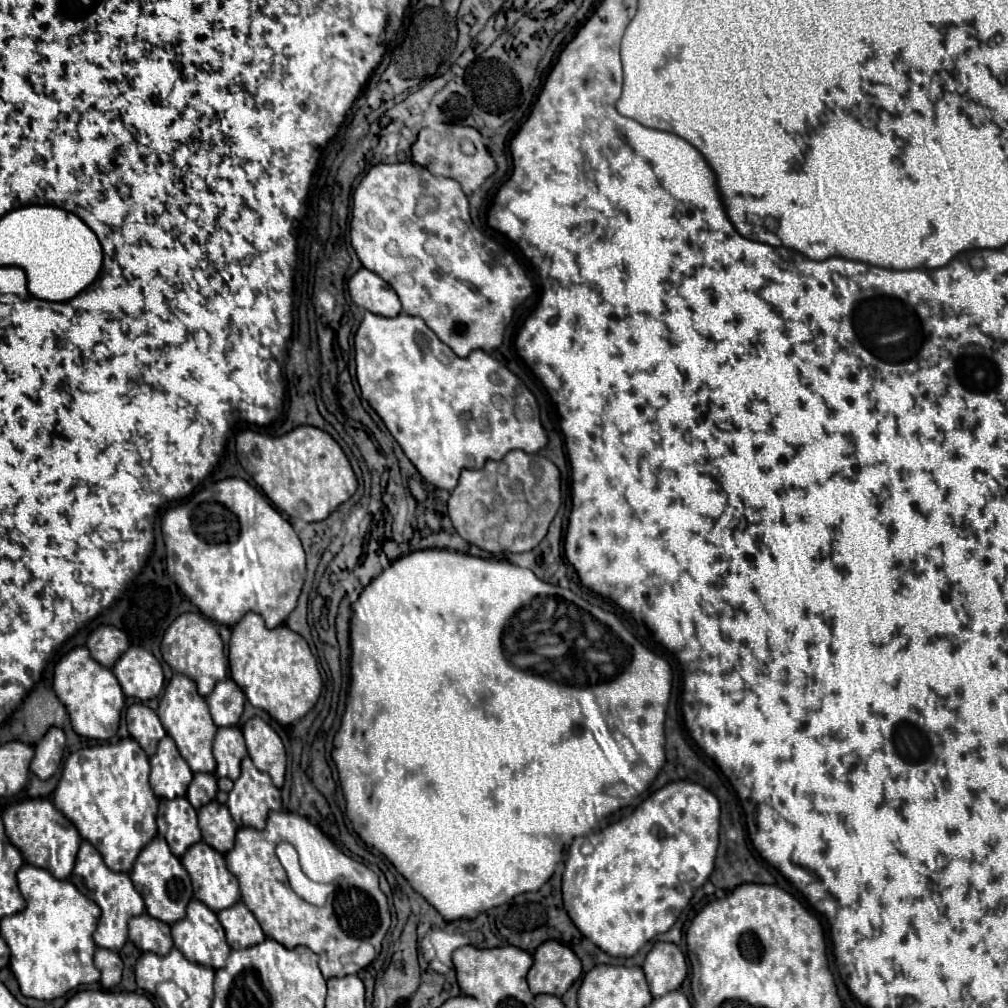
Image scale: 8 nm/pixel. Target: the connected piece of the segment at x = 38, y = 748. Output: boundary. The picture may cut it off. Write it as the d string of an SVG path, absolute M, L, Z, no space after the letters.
M50 727L50 731L34 745L36 755L30 763L30 771L40 779L52 777L62 763L64 747L66 747L64 731L60 727Z

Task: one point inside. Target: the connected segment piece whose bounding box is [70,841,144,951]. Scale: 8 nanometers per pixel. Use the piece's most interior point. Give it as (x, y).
(112, 892)

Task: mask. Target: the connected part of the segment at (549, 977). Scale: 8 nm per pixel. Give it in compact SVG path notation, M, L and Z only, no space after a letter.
M546 941L534 953L534 965L528 973L528 985L534 995L564 995L568 987L580 977L582 965L576 953L558 943Z

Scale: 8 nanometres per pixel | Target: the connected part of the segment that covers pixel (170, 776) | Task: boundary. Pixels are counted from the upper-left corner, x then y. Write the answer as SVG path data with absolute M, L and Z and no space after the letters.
M168 735L158 743L158 751L150 757L150 767L150 785L156 797L174 799L186 793L192 771Z

